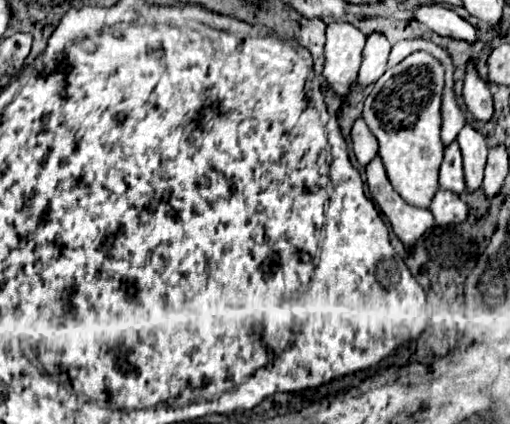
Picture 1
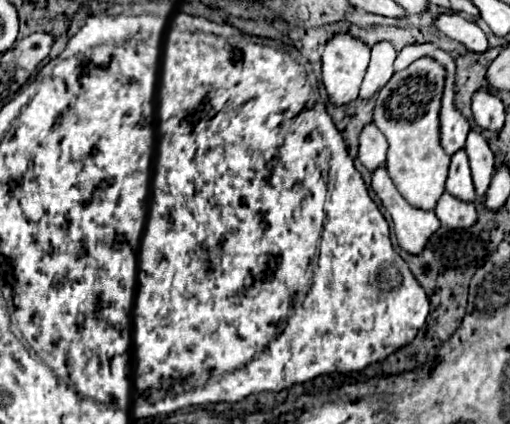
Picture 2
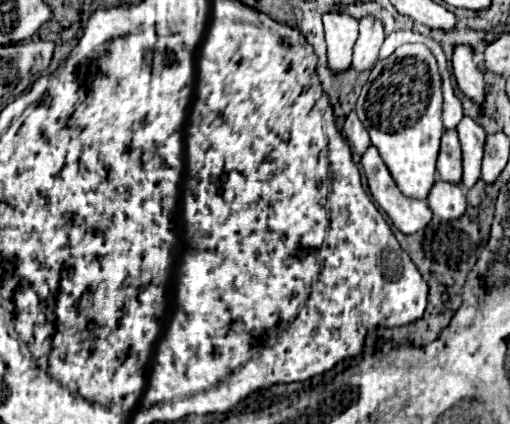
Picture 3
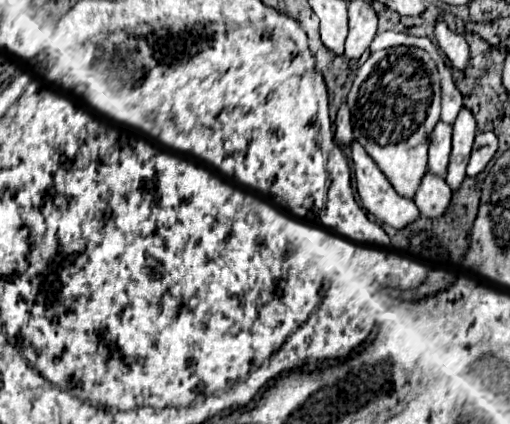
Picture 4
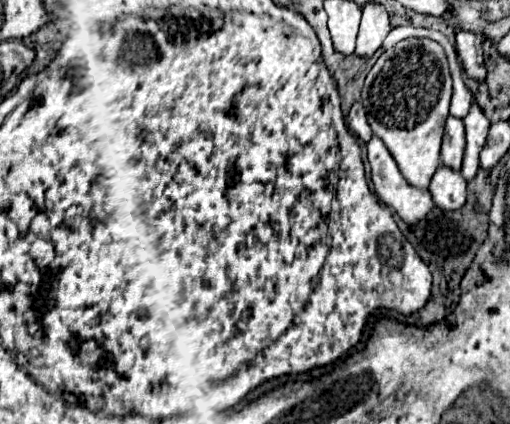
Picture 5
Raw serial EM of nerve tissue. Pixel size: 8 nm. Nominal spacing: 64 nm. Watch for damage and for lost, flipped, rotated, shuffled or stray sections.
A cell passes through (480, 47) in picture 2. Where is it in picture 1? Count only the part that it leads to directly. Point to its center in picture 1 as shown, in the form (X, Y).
(443, 20)

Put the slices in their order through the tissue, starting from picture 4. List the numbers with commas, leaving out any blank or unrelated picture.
4, 5, 3, 1, 2

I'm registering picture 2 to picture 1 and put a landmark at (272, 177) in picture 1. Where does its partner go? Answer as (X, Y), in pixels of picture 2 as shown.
(267, 174)

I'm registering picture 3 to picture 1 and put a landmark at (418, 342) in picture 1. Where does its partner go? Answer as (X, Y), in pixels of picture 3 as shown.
(401, 341)

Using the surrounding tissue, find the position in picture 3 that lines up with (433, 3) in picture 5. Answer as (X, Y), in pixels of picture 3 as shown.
(421, 6)

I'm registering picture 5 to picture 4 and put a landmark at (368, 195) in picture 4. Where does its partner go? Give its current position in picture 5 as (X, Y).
(379, 179)

